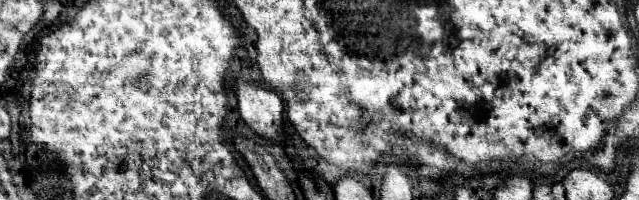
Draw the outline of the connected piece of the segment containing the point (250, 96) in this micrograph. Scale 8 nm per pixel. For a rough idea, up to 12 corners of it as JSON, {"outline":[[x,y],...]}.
{"outline":[[236,80],[242,120],[260,136],[282,136],[282,98]]}

